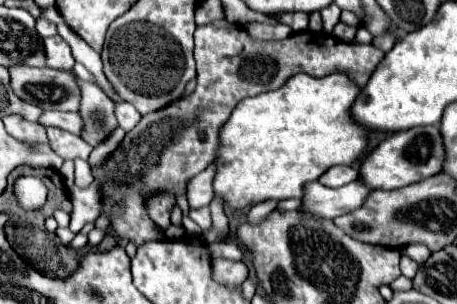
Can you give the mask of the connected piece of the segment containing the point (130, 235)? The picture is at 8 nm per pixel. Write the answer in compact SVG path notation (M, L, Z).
M225 19L213 21L209 25L197 27L195 31L195 61L197 61L197 89L193 95L185 99L173 101L169 107L163 107L161 111L145 115L139 125L125 135L119 149L109 157L105 165L93 171L93 175L101 177L103 183L103 213L109 215L111 227L115 229L115 235L123 241L133 241L135 245L141 245L145 241L163 239L155 231L155 223L147 215L145 209L145 197L151 191L171 191L173 195L187 191L187 181L191 181L199 171L203 171L207 165L211 165L217 159L219 153L219 131L223 123L231 117L231 111L235 105L245 97L255 97L259 93L275 91L283 87L283 83L293 77L295 73L307 73L311 77L325 77L329 73L345 71L353 75L355 83L359 87L365 87L371 73L379 65L379 61L385 57L383 51L375 49L371 43L345 43L337 41L329 33L313 33L313 31L299 31L289 35L283 41L255 41L251 39L241 25L227 23Z

